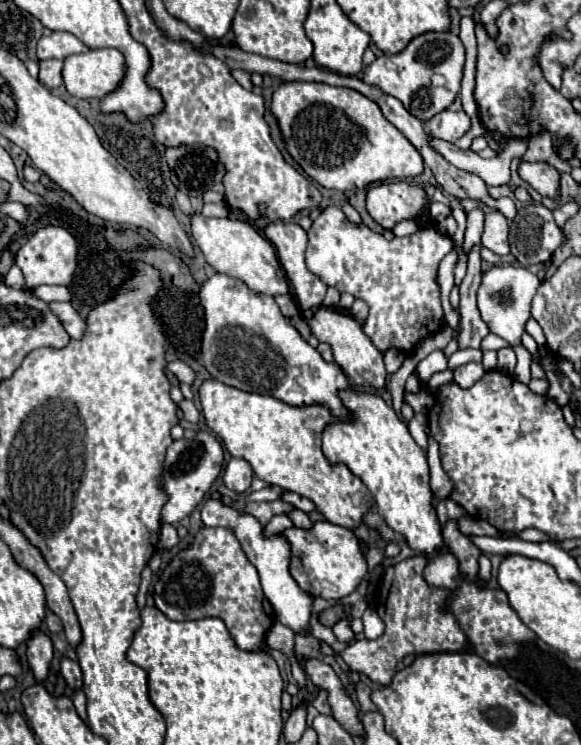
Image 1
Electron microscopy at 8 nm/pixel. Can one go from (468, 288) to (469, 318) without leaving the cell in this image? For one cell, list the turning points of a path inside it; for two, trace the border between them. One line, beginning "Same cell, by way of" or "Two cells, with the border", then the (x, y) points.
Same cell, by way of (466, 302)

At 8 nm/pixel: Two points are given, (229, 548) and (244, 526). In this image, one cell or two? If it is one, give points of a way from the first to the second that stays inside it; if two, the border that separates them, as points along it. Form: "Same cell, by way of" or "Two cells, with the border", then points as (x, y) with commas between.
Two cells, with the border (204, 526), (220, 526), (231, 529), (234, 532), (248, 561), (256, 567), (262, 591), (274, 608), (274, 614)

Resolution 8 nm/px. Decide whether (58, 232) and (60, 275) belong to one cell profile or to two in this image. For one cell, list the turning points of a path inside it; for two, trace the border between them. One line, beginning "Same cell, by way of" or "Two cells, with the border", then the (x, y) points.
Same cell, by way of (55, 258)

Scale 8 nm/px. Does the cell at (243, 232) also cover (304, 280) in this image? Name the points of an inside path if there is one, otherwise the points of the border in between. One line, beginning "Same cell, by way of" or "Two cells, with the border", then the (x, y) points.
Two cells, with the border (262, 232), (275, 247), (278, 261), (285, 271), (291, 291)

